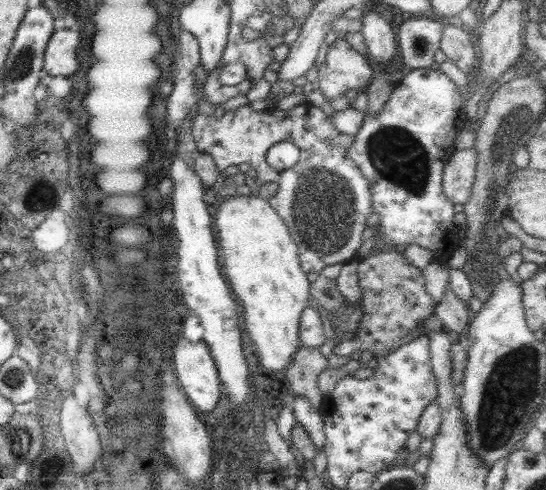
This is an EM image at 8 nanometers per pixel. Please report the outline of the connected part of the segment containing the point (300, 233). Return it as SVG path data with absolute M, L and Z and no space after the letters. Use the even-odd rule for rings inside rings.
M304 103L288 111L272 107L257 112L247 104L235 111L228 109L218 120L214 115L210 117L199 114L193 120L191 136L200 151L207 152L213 157L220 172L224 172L230 165L250 164L252 169L256 170L253 189L266 182L278 183L277 192L268 199L268 204L282 218L292 241L297 245L300 264L304 272L320 273L326 266L340 262L346 263L357 256L358 248L362 245L362 234L367 227L366 219L373 212L372 192L360 168L347 157L348 148L352 146L354 138L338 132L320 106ZM280 142L290 142L298 147L299 160L289 170L275 170L268 165L266 159L269 148Z

